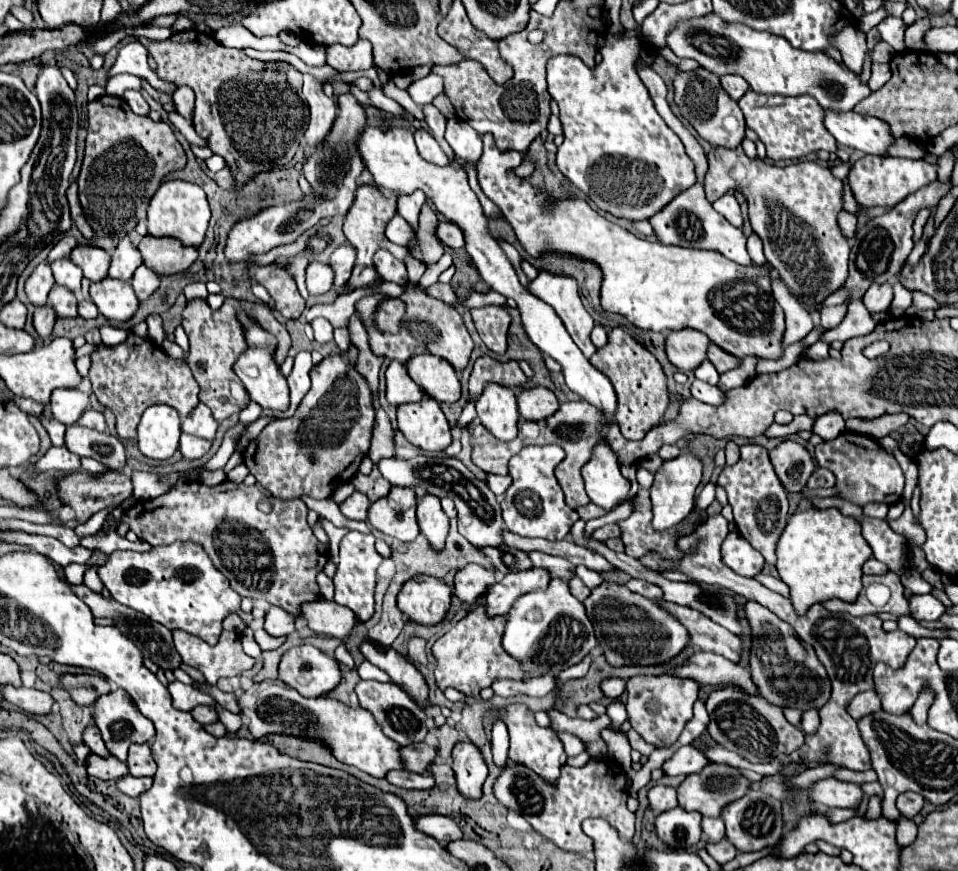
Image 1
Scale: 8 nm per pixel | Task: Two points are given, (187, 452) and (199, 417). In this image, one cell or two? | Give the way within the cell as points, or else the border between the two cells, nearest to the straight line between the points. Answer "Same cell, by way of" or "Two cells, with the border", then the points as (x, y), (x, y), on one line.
Two cells, with the border (181, 433), (202, 437), (204, 438), (204, 440), (209, 440), (211, 443)

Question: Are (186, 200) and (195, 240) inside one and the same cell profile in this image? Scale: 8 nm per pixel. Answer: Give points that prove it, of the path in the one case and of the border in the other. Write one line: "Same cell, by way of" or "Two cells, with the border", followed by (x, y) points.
Same cell, by way of (190, 235)

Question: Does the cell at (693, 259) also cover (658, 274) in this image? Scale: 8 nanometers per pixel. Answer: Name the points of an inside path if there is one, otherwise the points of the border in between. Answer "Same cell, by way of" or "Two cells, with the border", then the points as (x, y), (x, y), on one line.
Same cell, by way of (677, 276)

